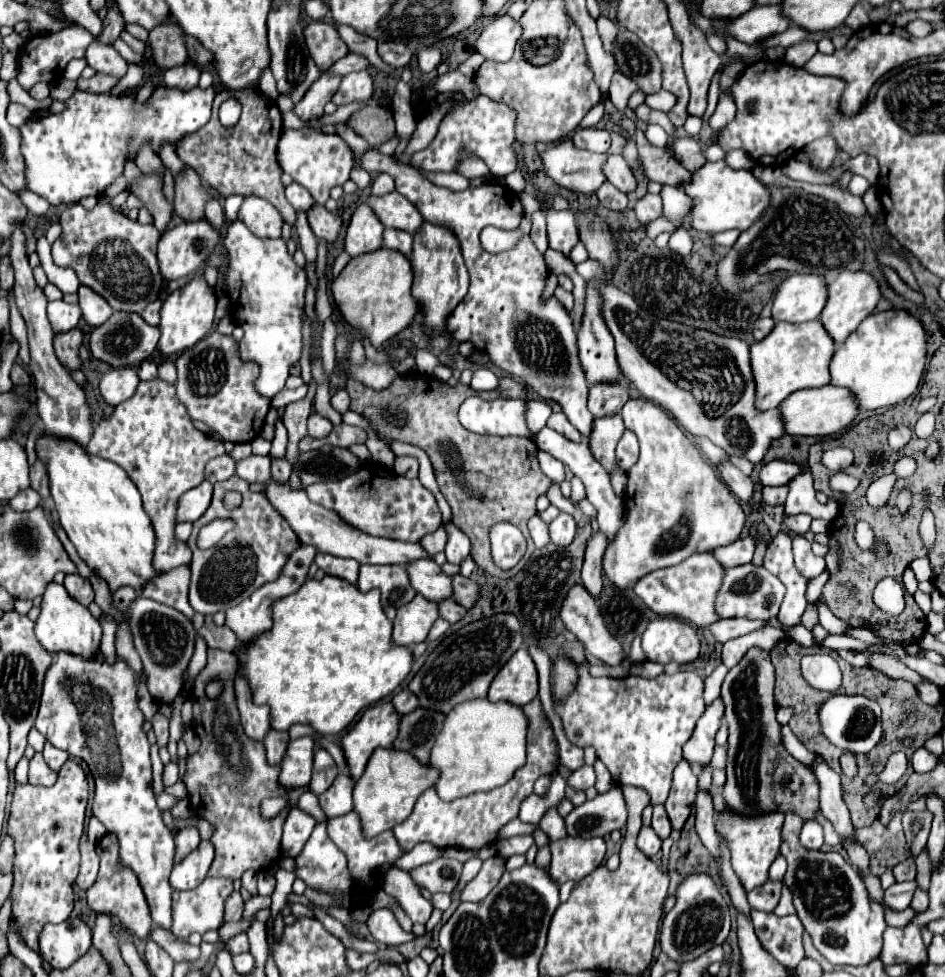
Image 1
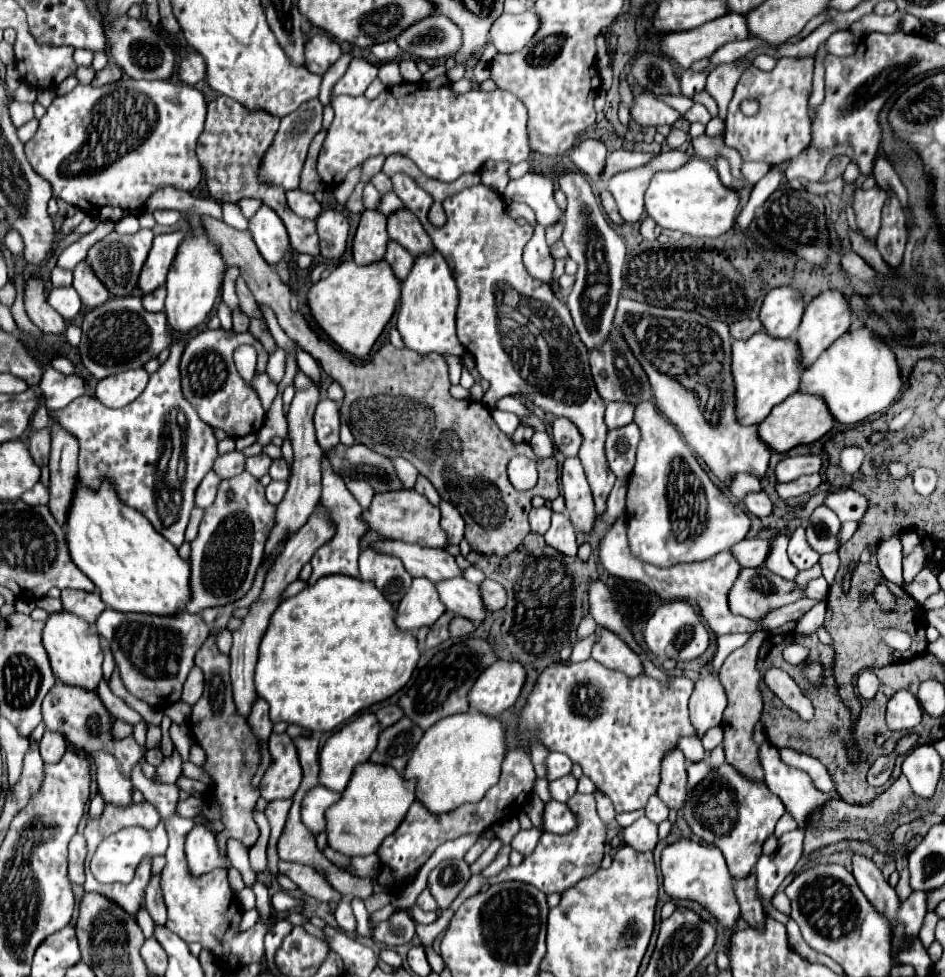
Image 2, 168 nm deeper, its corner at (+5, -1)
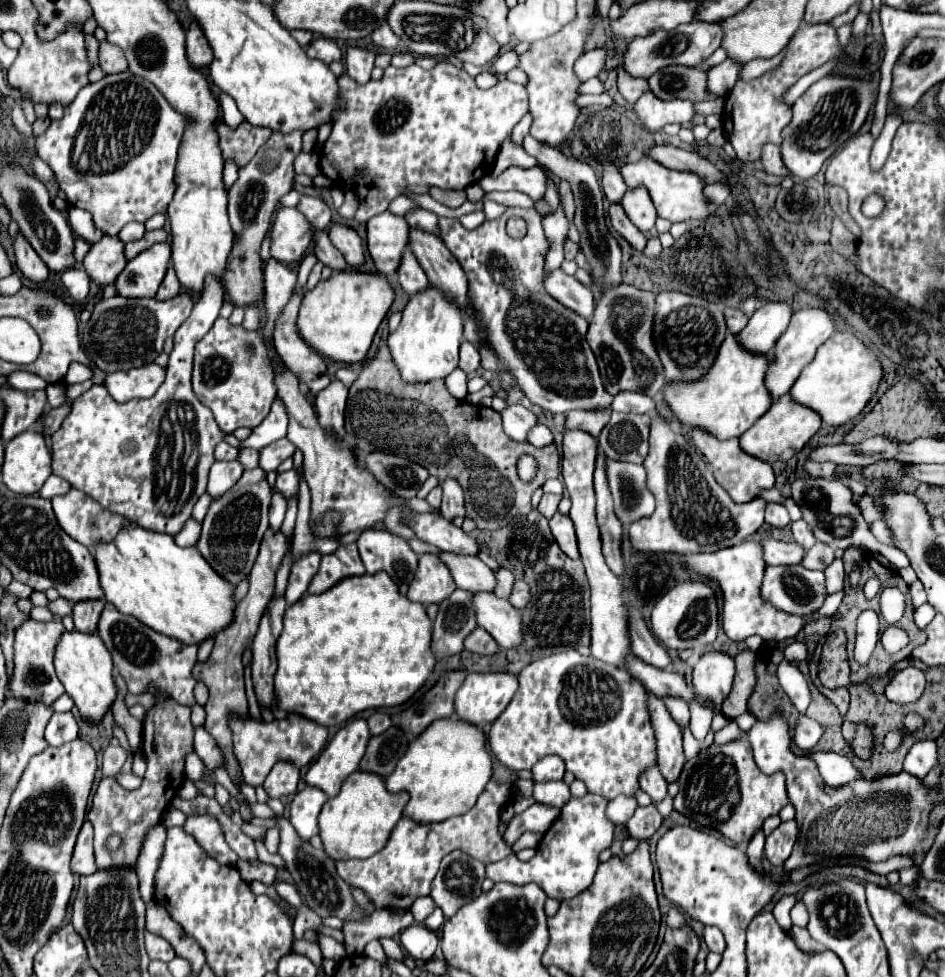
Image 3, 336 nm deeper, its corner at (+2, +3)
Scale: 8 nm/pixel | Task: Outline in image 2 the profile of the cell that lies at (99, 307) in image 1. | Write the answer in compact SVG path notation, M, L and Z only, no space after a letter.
M83 259L75 269L73 269L73 287L77 289L81 301L85 307L99 307L105 301L111 299L109 289L105 289L105 285L101 283L101 279L89 269L87 259Z

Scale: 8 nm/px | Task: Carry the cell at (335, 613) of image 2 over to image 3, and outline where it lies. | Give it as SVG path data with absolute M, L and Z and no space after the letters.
M386 573L346 577L320 595L308 593L286 609L284 629L276 641L276 707L286 713L302 715L322 727L332 727L364 709L400 705L422 687L434 669L436 659L430 651L430 635L432 621L424 605L402 597Z

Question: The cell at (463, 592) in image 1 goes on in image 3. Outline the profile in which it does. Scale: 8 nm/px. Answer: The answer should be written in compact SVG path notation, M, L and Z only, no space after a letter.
M516 581L508 601L510 601L512 607L520 609L520 607L524 607L524 605L528 603L528 597L530 597L530 589L528 589L528 585L524 585L524 581Z

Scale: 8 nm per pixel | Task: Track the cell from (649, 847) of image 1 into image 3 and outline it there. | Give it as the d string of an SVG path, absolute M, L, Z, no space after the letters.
M654 805L648 807L638 807L636 813L630 817L630 821L626 823L630 837L634 839L650 839L658 827L662 825L662 815L658 813L658 809Z

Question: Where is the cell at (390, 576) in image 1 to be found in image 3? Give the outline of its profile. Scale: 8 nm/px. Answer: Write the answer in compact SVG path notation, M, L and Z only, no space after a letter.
M364 531L358 539L358 551L366 573L386 571L398 587L410 585L418 557L404 539L388 531Z

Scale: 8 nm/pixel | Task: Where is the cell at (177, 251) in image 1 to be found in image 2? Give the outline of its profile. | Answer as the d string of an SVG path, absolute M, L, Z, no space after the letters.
M181 231L155 237L151 253L149 253L149 257L147 257L147 261L145 261L145 265L139 273L139 281L137 281L137 287L143 293L151 293L157 287L165 285L169 265L171 265L175 253L177 253L177 247L179 247L181 239L183 239Z

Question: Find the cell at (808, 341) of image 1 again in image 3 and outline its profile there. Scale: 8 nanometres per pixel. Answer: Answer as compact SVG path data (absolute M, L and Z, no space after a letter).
M730 333L724 339L710 373L706 373L700 381L694 383L668 383L666 403L674 417L690 427L702 427L720 439L740 437L772 405L772 395L764 385L770 363L770 353L766 355L750 351L740 343L738 335Z

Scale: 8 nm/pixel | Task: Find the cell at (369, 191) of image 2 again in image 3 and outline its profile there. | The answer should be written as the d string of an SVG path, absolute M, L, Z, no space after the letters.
M396 197L390 205L388 205L388 211L390 213L394 213L394 215L404 215L404 213L408 213L410 209L414 209L414 207L418 207L414 201L410 201L408 197Z

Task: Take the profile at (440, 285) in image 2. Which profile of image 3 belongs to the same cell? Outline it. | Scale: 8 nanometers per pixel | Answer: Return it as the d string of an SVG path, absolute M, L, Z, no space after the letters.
M434 287L418 291L410 297L400 327L388 337L388 347L406 381L430 381L452 373L458 367L458 349L462 343L462 311L456 301Z

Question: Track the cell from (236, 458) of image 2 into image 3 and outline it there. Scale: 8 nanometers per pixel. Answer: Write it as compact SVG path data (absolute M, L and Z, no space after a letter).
M240 449L238 453L238 461L242 463L244 469L254 469L258 467L258 451L256 449Z

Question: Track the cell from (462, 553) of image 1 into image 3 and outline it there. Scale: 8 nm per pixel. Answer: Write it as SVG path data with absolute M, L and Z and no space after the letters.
M448 479L448 481L442 481L442 489L444 489L444 497L442 497L440 511L442 511L444 519L452 521L454 517L464 517L464 493L462 493L460 485L456 485L456 481Z

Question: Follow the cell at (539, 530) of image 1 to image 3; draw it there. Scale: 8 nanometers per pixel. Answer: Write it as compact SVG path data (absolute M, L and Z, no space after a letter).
M544 493L542 501L540 501L540 505L538 505L538 511L540 511L546 519L552 519L552 515L558 511L560 499L562 499L560 495L546 495L546 493Z

